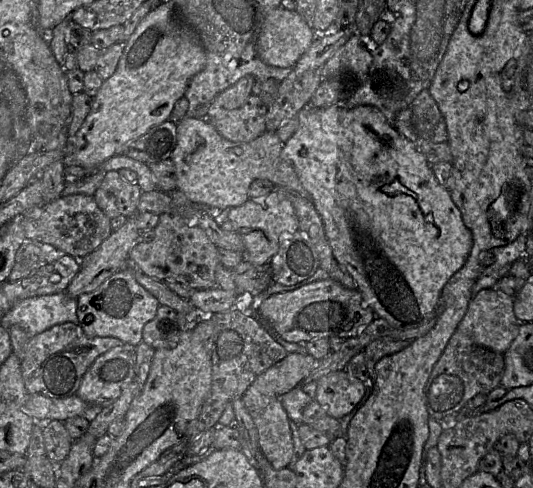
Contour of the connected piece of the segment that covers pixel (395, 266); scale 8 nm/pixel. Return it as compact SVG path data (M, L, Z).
M341 104L326 108L315 108L307 105L298 113L299 127L296 132L283 144L281 158L290 159L298 179L319 213L325 236L329 242L334 258L356 281L358 291L361 293L367 306L372 309L376 317L386 320L399 329L421 326L436 316L436 308L442 290L450 278L465 264L473 246L471 231L465 226L461 212L451 198L449 190L440 185L425 156L419 151L417 141L411 141L402 136L387 122L382 112L374 106L360 105L347 109Z

